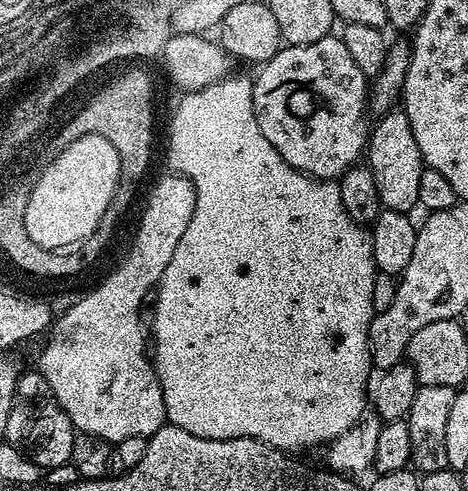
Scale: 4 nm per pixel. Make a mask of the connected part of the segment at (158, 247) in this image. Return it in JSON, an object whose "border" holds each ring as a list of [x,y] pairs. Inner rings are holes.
{"border":[[[182,175],[163,177],[151,189],[147,197],[147,206],[139,217],[139,226],[135,229],[135,238],[131,241],[131,250],[127,258],[100,283],[91,289],[80,301],[68,307],[67,313],[58,314],[46,334],[47,342],[39,353],[39,369],[51,388],[54,404],[60,405],[69,415],[73,427],[81,433],[97,435],[112,443],[121,439],[153,436],[167,421],[163,388],[159,386],[159,376],[155,374],[152,358],[149,356],[149,345],[143,342],[143,321],[139,312],[143,309],[143,300],[158,286],[189,219],[193,219],[195,210],[195,188],[190,179]]]}

